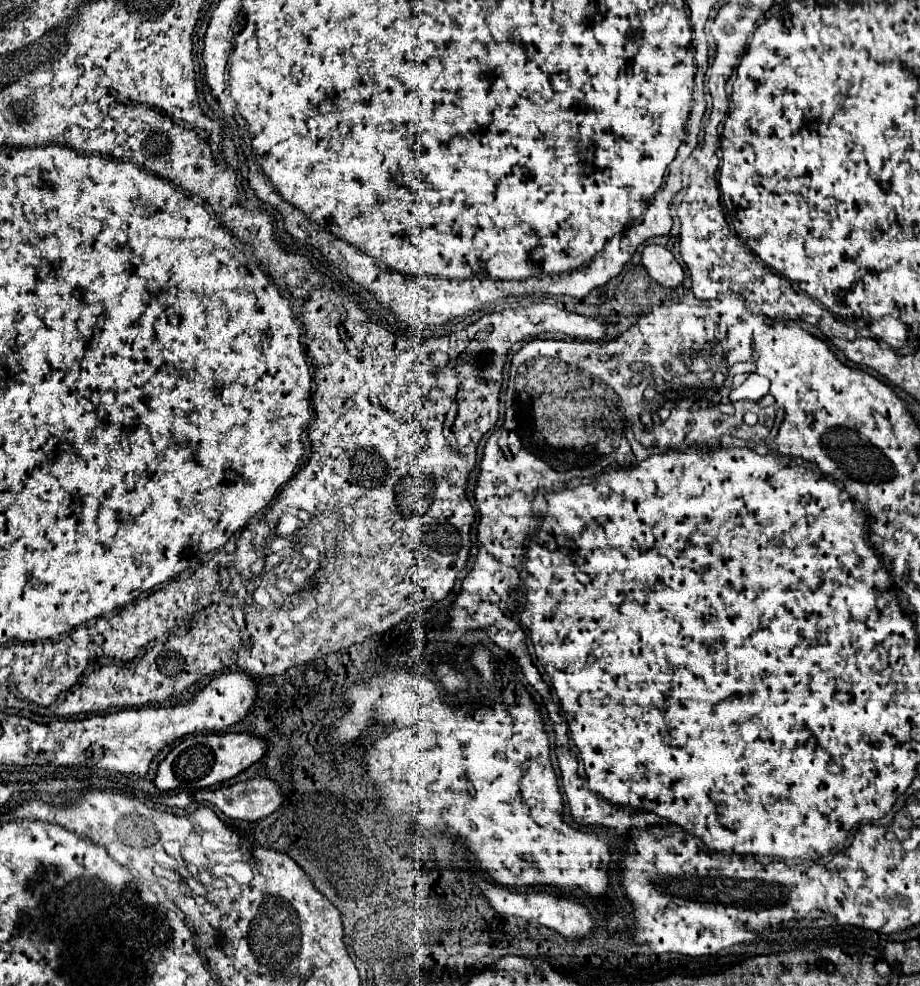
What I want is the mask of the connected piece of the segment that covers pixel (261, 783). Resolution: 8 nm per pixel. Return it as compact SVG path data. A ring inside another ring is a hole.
M252 778L215 791L198 790L194 794L194 802L212 804L232 820L254 822L270 816L282 804L282 794L272 780Z

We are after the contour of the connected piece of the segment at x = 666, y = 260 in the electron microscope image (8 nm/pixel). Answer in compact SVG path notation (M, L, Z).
M646 246L642 252L642 264L646 266L650 278L666 288L676 288L682 284L684 272L674 254L664 246Z

